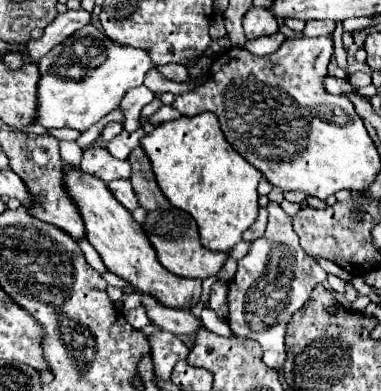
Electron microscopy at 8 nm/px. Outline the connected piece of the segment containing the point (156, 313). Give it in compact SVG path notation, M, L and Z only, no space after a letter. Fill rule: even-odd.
M142 293L142 305L148 311L150 323L154 323L156 327L166 329L174 335L194 335L202 327L202 321L196 319L188 309L164 307L152 295Z

